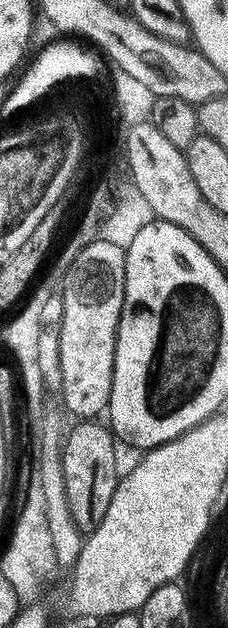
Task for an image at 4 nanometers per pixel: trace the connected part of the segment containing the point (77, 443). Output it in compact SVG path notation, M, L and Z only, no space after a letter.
M106 427L103 428L75 428L66 433L62 442L69 513L83 534L94 532L101 518L105 518L105 510L109 510L109 502L113 502L113 494L121 479L119 460L115 457L116 437Z

